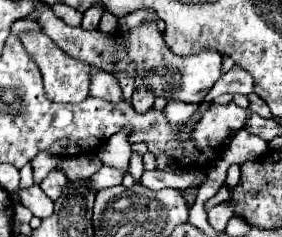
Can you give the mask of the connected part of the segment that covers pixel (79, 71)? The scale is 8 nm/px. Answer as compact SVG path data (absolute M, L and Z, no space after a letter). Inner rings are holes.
M30 30L30 32L22 32L20 40L26 48L26 52L30 54L30 58L38 64L42 76L44 76L44 90L48 100L52 102L82 102L90 96L88 86L90 86L90 74L94 74L100 68L88 66L82 60L74 60L70 54L62 52L62 48L58 48L54 44L54 40L50 40L46 36L44 30Z

